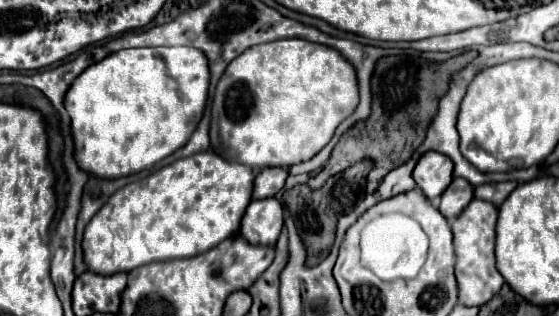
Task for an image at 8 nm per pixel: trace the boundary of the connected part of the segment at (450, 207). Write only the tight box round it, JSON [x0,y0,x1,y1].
[438,179,474,223]

